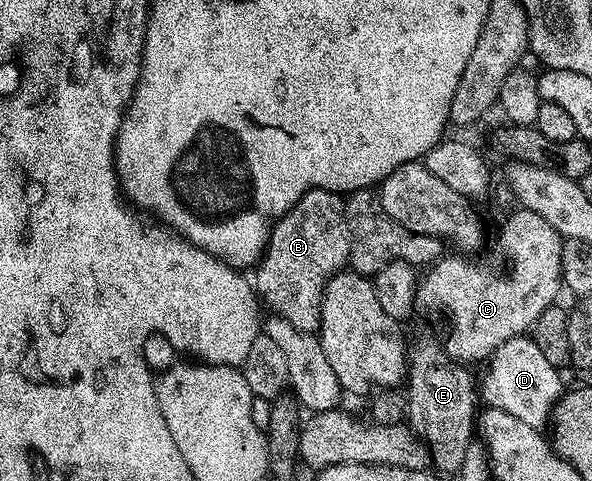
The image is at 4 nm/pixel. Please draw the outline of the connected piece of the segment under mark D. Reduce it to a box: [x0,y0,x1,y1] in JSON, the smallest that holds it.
[480,337,564,430]

